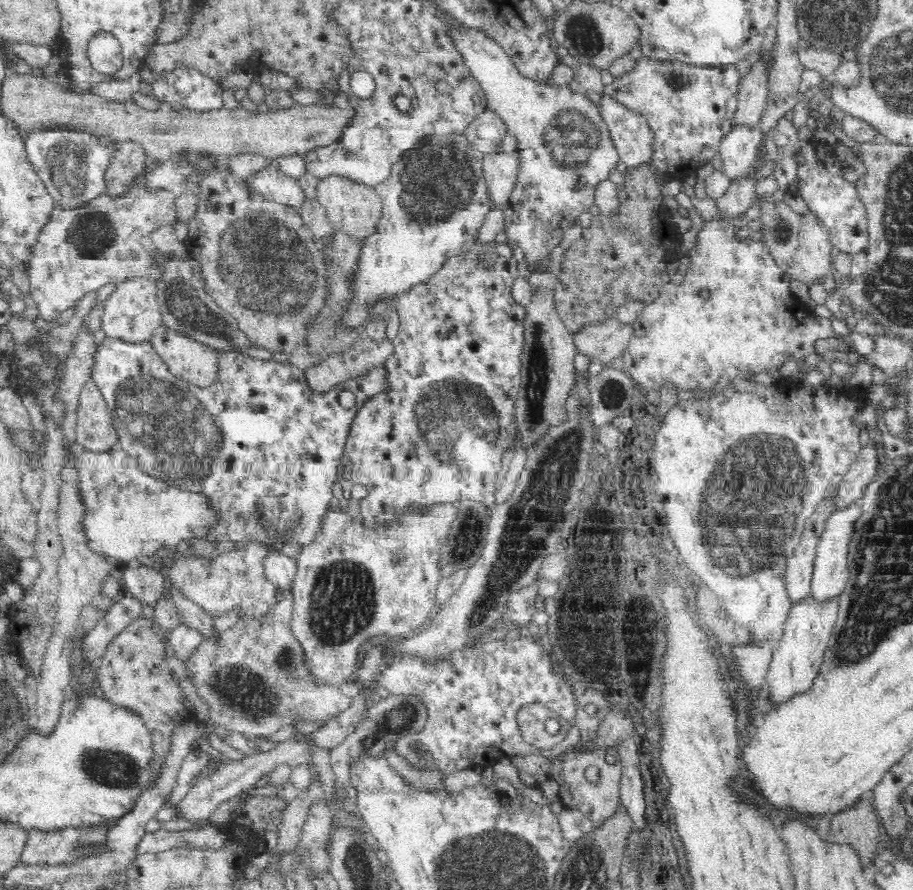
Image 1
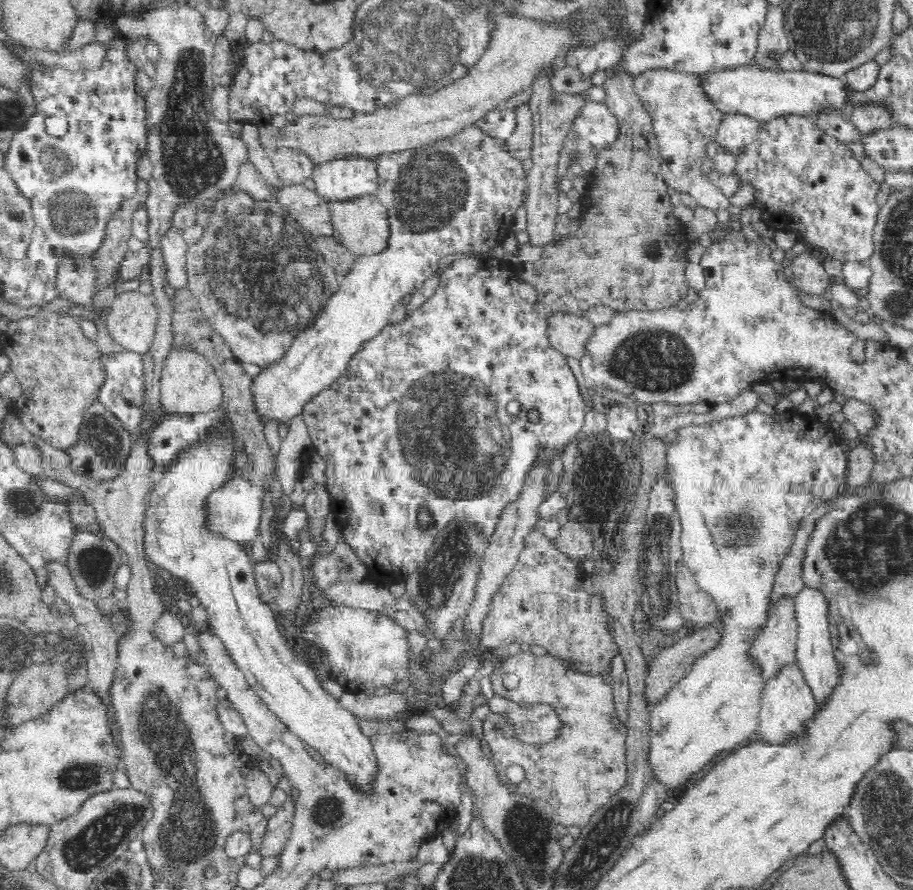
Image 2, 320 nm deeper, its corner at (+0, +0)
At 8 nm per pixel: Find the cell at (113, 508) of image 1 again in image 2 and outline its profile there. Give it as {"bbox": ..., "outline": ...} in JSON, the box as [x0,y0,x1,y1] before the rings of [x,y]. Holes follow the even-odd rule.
{"bbox":[203,477,264,544],"outline":[[[237,477],[226,479],[218,488],[210,491],[204,499],[203,506],[206,511],[204,529],[210,530],[212,535],[220,539],[227,539],[238,544],[256,541],[259,538],[263,499],[264,489],[261,483]]]}

